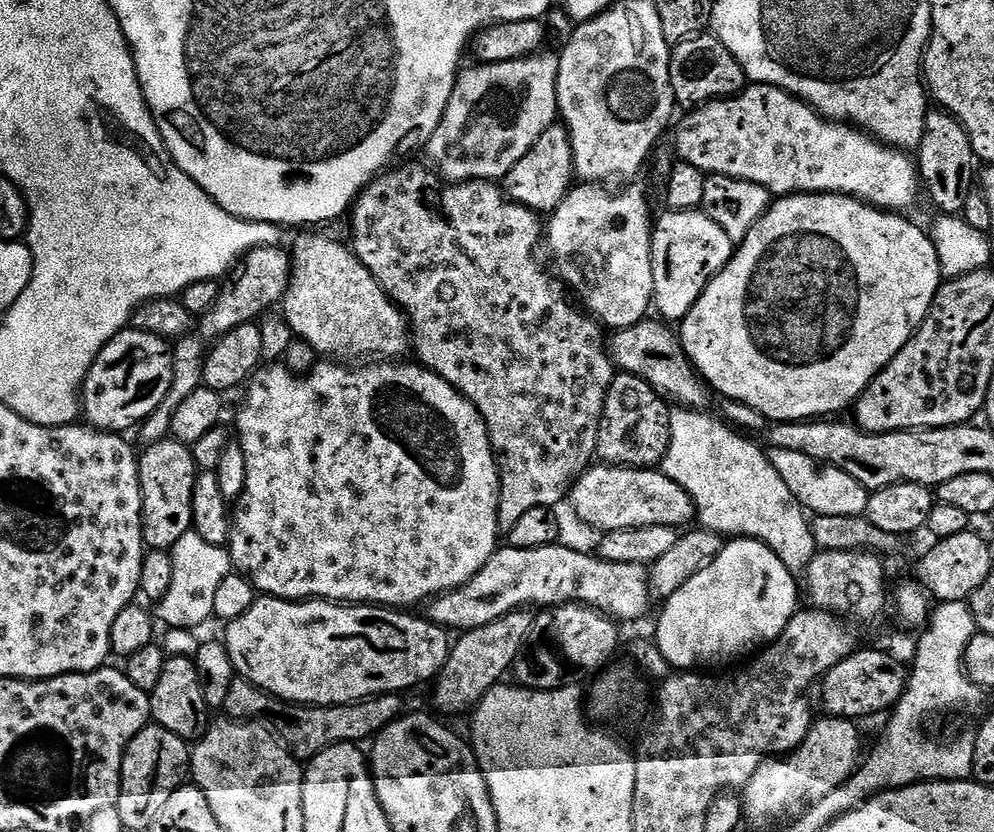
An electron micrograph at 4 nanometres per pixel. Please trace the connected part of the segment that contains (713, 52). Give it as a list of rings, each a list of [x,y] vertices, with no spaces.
[[[697,34],[687,40],[681,40],[672,48],[670,78],[674,86],[677,105],[691,110],[710,100],[722,100],[729,96],[739,96],[746,87],[746,77],[742,66],[730,54],[719,35]]]

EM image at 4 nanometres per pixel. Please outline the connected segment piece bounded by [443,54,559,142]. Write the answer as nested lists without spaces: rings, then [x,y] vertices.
[[[529,54],[515,58],[501,58],[494,64],[480,64],[476,68],[465,67],[459,73],[456,89],[452,92],[452,100],[444,111],[443,127],[460,128],[464,130],[472,124],[472,111],[476,103],[487,94],[491,88],[501,88],[516,99],[516,108],[520,113],[514,119],[514,136],[517,141],[533,142],[546,129],[555,125],[558,120],[556,101],[556,79],[559,76],[559,62],[555,55]]]

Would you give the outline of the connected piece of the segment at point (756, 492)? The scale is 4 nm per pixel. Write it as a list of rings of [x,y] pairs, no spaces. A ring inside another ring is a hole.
[[[676,410],[671,413],[672,441],[660,463],[661,472],[678,483],[691,496],[697,519],[705,529],[721,536],[730,534],[729,536],[759,540],[772,552],[777,553],[793,573],[801,573],[818,554],[811,523],[803,506],[769,461],[767,453],[755,444],[757,442],[755,439],[737,434],[721,419],[714,420],[705,414],[706,412],[702,410]]]

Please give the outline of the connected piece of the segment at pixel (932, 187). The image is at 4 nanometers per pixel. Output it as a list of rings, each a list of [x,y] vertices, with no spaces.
[[[934,112],[929,113],[924,120],[924,134],[922,142],[916,149],[916,165],[918,174],[923,180],[926,192],[928,192],[933,202],[940,208],[938,209],[945,215],[959,215],[962,211],[970,196],[970,192],[976,186],[978,170],[975,164],[978,164],[978,157],[973,150],[972,143],[969,136],[964,132],[964,128],[954,119],[947,114],[939,114],[936,116]]]

